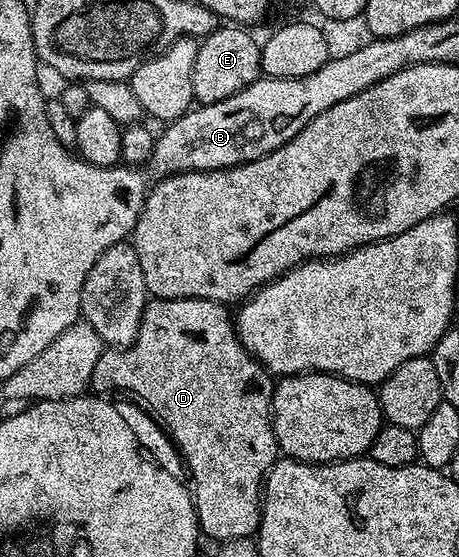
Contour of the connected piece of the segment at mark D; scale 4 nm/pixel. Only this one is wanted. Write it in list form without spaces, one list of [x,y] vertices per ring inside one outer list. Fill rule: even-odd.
[[[153,298],[144,307],[140,328],[136,339],[130,346],[123,349],[105,349],[98,357],[98,365],[94,365],[91,390],[96,393],[108,393],[111,387],[117,387],[120,391],[133,391],[150,410],[155,418],[162,424],[165,432],[170,436],[173,444],[184,454],[188,462],[190,478],[190,490],[196,504],[196,519],[200,522],[201,532],[212,539],[227,541],[230,539],[252,539],[260,530],[260,508],[262,506],[262,488],[268,478],[268,471],[278,458],[276,435],[272,432],[272,392],[274,379],[269,372],[264,370],[261,363],[248,352],[242,345],[242,341],[236,336],[233,316],[228,315],[229,308],[223,303],[215,303],[209,299],[157,299]]]

